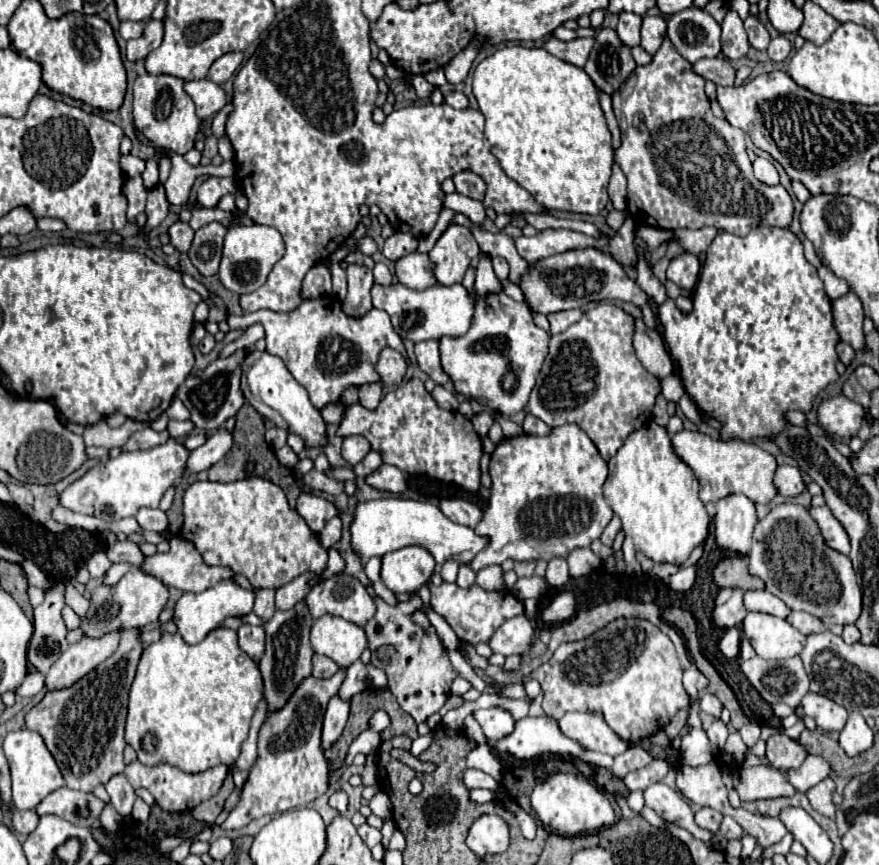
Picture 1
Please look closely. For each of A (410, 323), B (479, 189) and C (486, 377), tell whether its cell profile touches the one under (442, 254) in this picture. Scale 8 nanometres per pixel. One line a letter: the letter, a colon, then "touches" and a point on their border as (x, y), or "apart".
A: touches (448, 286)
B: apart
C: touches (464, 274)

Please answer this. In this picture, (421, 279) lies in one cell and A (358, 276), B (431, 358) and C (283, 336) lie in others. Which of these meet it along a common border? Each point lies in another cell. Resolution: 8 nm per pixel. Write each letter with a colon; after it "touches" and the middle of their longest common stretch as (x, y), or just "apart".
A: apart
B: apart
C: apart

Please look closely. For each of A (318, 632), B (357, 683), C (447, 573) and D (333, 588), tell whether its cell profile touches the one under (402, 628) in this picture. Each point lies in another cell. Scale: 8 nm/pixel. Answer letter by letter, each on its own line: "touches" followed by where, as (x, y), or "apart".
A: touches (366, 636)
B: touches (382, 670)
C: apart
D: touches (374, 613)

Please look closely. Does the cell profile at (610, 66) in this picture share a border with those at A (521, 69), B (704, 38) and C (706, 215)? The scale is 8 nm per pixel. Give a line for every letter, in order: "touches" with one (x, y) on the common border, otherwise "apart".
A: touches (590, 79)
B: apart
C: touches (624, 81)

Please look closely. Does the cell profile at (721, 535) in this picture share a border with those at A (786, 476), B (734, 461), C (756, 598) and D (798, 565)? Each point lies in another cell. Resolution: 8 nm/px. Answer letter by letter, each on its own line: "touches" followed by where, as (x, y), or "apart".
A: apart
B: touches (737, 493)
C: apart
D: touches (753, 529)

